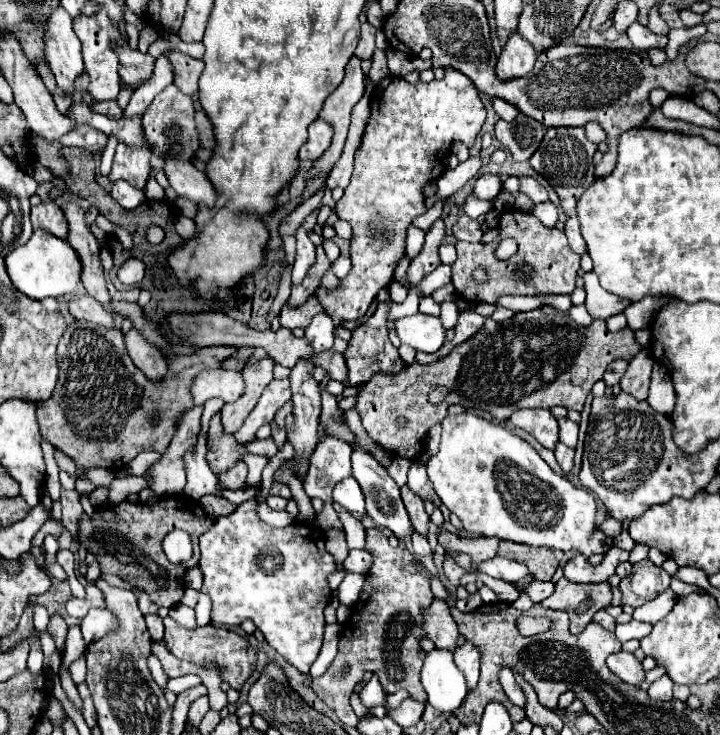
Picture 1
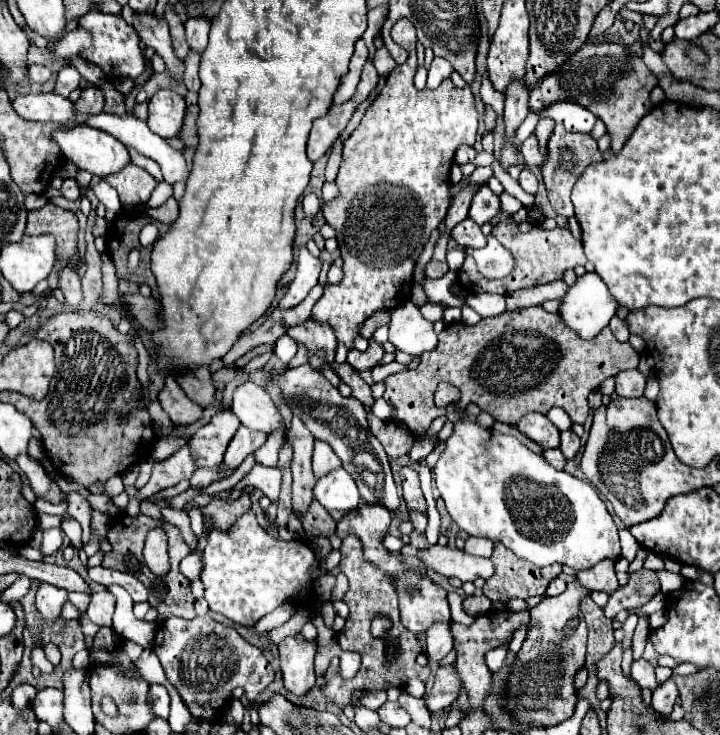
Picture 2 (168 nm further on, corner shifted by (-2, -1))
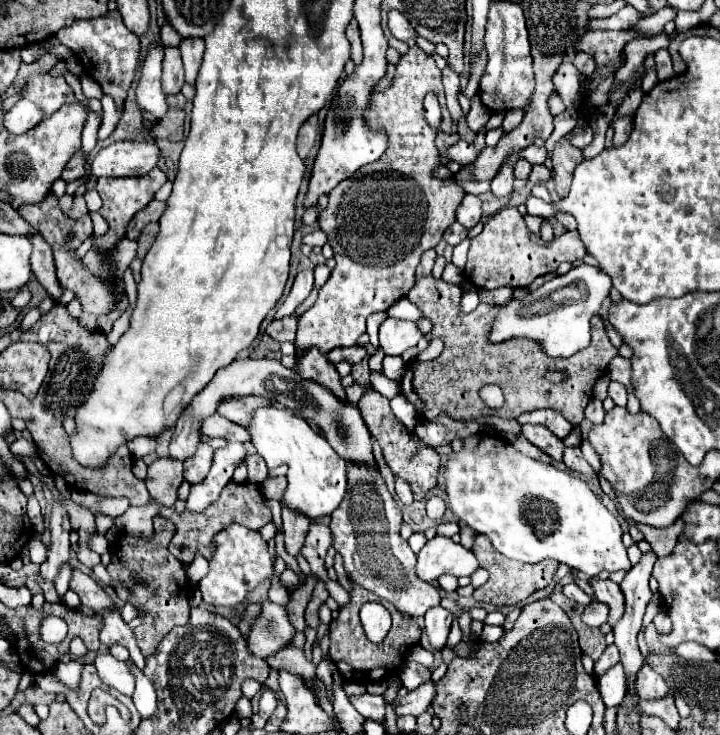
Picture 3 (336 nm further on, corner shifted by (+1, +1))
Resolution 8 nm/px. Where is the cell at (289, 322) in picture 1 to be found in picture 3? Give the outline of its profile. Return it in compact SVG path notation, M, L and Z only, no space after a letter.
M312 348L304 356L298 356L296 372L300 374L302 380L316 382L316 384L324 386L326 390L330 390L338 400L346 402L346 392L344 392L344 386L340 384L340 376L338 376L334 364L330 364L326 360L326 356L320 354L318 350Z

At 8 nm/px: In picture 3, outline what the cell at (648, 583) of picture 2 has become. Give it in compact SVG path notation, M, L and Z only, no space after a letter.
M594 600L594 604L590 604L590 608L584 608L584 612L582 612L582 622L586 624L586 626L600 626L600 624L604 624L606 622L606 606L602 606L602 604L598 604L596 600Z

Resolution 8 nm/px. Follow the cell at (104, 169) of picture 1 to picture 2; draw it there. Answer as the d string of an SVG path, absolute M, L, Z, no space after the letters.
M100 181L96 186L92 187L95 195L106 208L105 218L109 223L113 223L118 214L122 212L122 204L118 194L106 181Z

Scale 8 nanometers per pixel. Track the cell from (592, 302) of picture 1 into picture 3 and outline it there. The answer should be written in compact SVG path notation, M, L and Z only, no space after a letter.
M580 264L568 274L544 282L526 298L510 300L498 308L492 322L488 342L500 344L514 338L538 342L540 350L552 358L568 358L590 344L590 318L600 310L602 300L610 292L610 276L596 266Z

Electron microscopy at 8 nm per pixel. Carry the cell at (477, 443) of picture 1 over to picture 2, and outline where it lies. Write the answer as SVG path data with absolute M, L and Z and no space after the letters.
M467 418L457 420L451 436L445 440L445 450L433 466L433 476L449 516L463 532L497 540L517 556L537 566L559 562L575 570L585 570L603 558L621 558L617 528L595 488L567 472L555 470L541 454L529 450L515 436L505 436L493 428L483 428Z

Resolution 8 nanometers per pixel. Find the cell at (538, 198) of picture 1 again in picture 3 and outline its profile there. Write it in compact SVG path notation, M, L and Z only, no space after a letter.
M520 156L520 158L516 160L516 164L514 164L514 176L520 178L520 180L528 180L530 172L532 172L532 166Z

